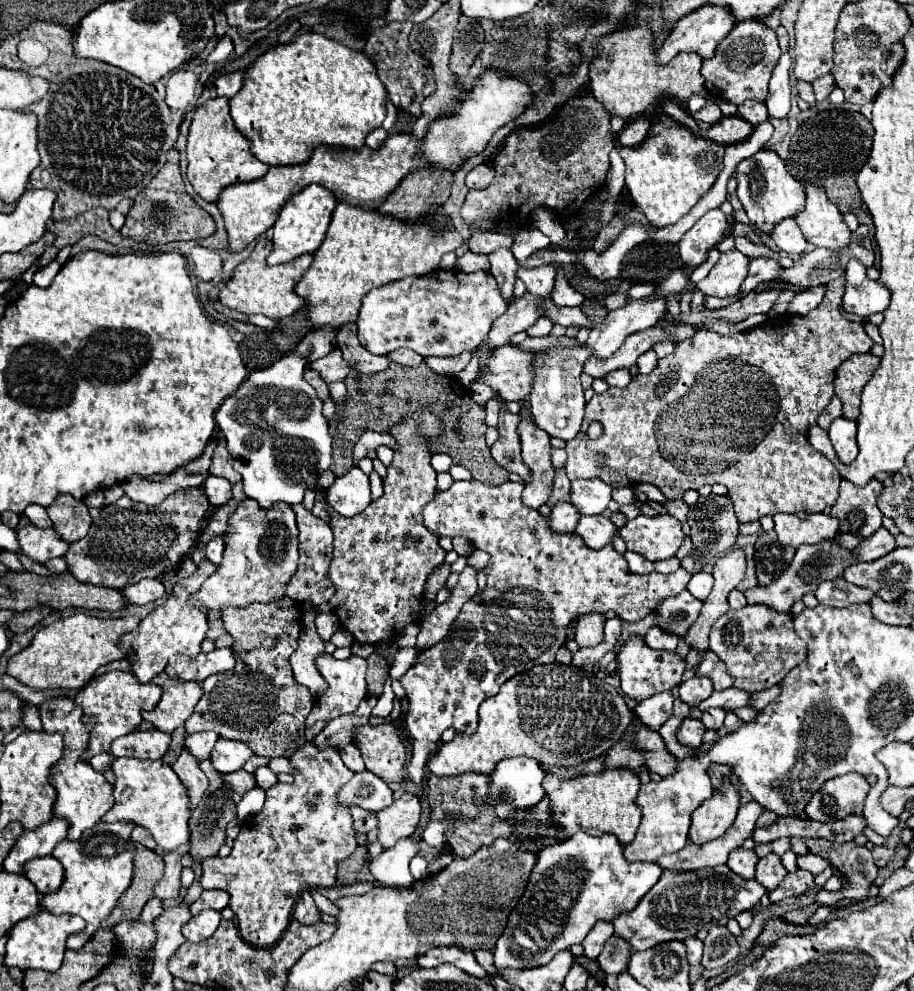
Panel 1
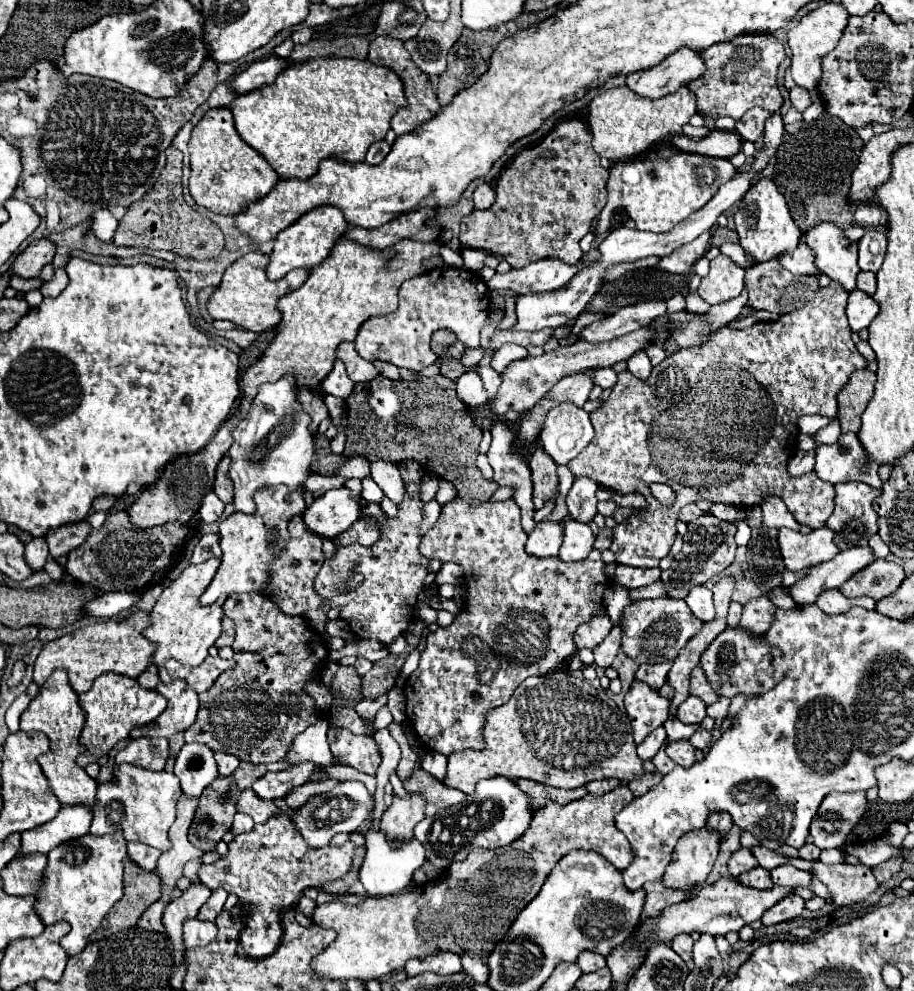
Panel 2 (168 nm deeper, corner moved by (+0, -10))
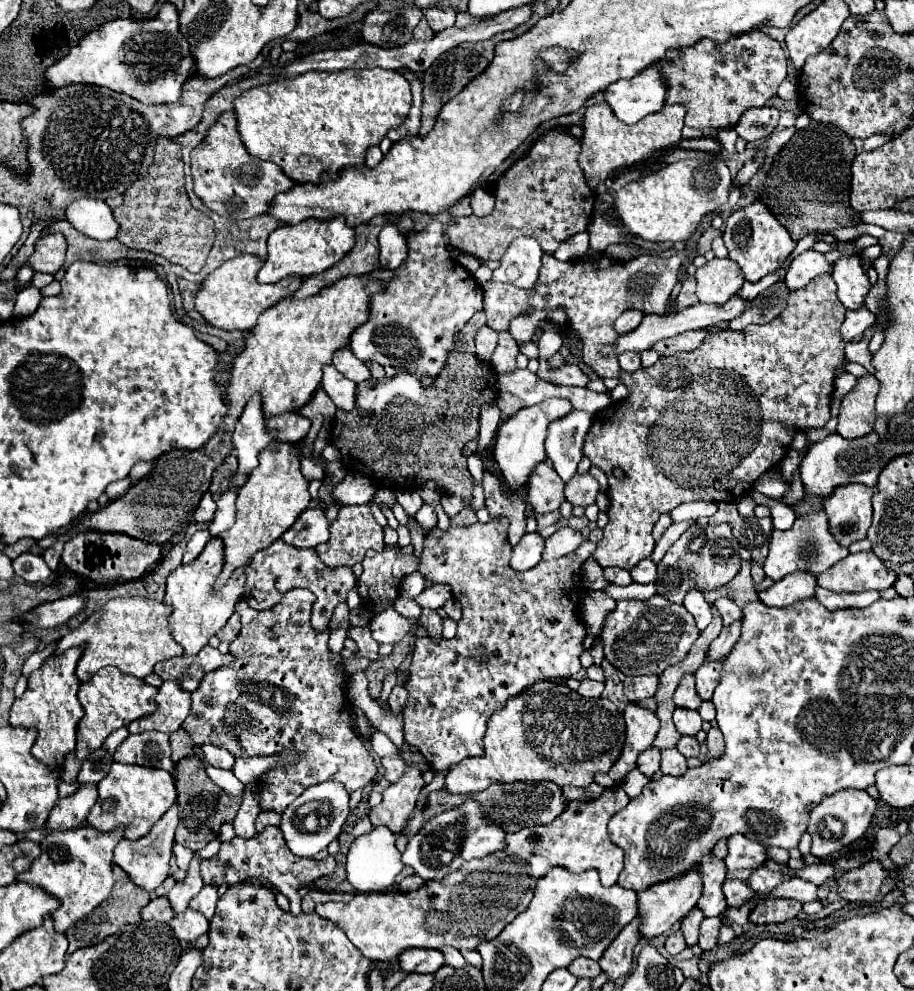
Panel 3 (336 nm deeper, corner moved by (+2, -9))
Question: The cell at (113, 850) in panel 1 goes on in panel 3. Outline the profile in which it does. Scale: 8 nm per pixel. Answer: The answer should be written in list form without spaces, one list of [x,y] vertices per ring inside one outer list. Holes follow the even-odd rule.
[[[90,825],[80,829],[56,831],[40,843],[40,857],[28,871],[18,875],[18,881],[38,885],[62,901],[60,909],[52,913],[56,931],[66,931],[70,925],[92,913],[108,895],[114,883],[112,875],[112,851],[124,837],[124,827],[116,827],[108,833]]]

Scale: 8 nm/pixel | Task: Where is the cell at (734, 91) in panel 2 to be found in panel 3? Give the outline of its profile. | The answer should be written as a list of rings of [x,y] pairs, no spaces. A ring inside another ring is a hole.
[[[754,29],[730,37],[726,43],[700,39],[692,47],[670,49],[660,63],[660,73],[668,87],[664,105],[684,105],[686,125],[690,127],[726,129],[734,127],[744,111],[750,107],[762,107],[772,95],[776,95],[778,85],[786,79],[788,61],[776,39]]]

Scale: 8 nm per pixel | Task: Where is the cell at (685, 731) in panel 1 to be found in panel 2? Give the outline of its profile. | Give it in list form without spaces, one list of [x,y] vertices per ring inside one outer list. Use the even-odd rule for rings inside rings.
[[[676,740],[676,742],[670,742],[666,746],[666,754],[680,766],[688,768],[692,766],[696,760],[694,760],[694,752],[696,748],[690,744],[690,740]]]

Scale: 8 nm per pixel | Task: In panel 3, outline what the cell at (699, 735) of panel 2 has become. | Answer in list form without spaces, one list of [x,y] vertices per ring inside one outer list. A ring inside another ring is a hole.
[[[680,737],[680,741],[676,743],[676,749],[678,749],[686,759],[700,755],[700,745],[698,745],[696,737]]]

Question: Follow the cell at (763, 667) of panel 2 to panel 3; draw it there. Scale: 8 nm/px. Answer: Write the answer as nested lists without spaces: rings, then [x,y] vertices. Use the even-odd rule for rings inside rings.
[[[720,661],[718,663],[704,663],[696,671],[696,691],[702,701],[712,699],[712,693],[716,689],[718,681],[720,681]]]

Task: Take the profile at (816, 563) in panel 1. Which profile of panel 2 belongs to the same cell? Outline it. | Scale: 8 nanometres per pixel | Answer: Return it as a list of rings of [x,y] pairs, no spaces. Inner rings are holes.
[[[762,594],[754,600],[750,600],[746,606],[744,606],[744,612],[742,612],[742,620],[740,620],[740,626],[750,630],[750,632],[756,632],[756,634],[764,634],[772,622],[774,622],[774,614],[776,614],[776,604],[772,602],[770,596]]]

